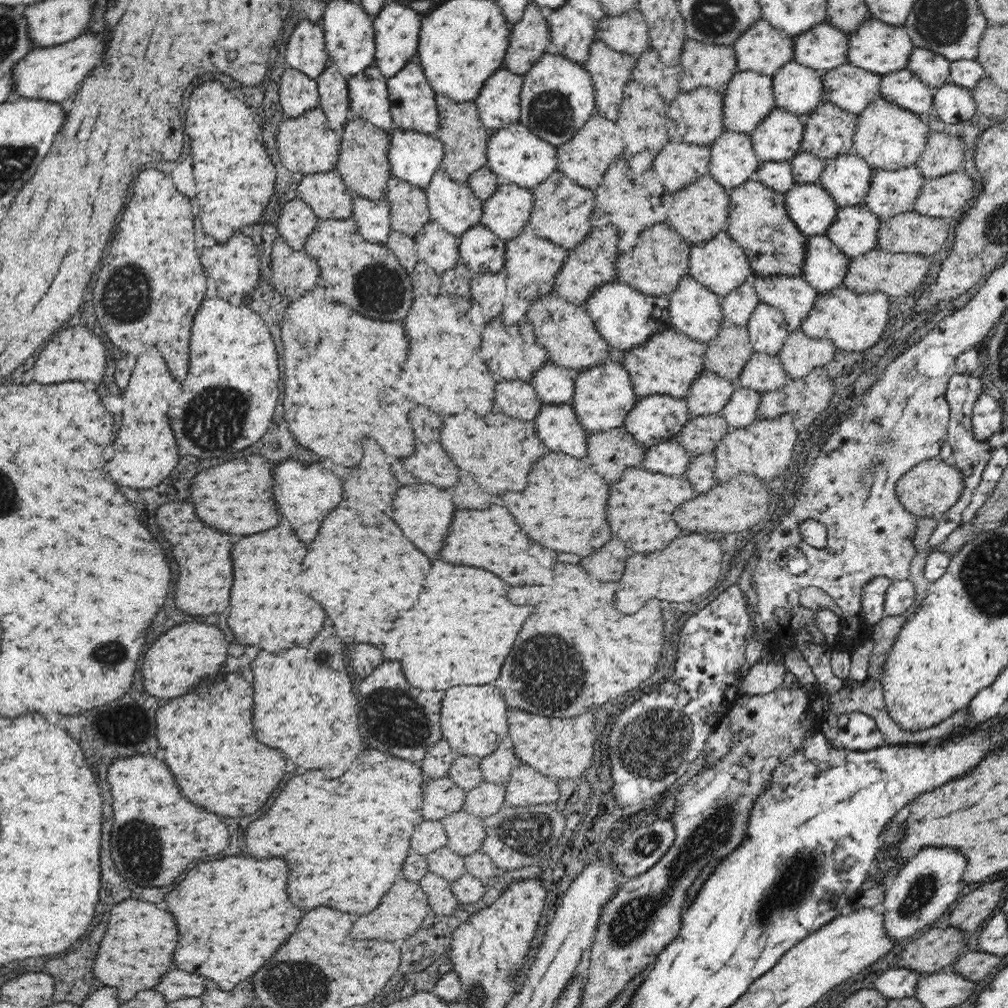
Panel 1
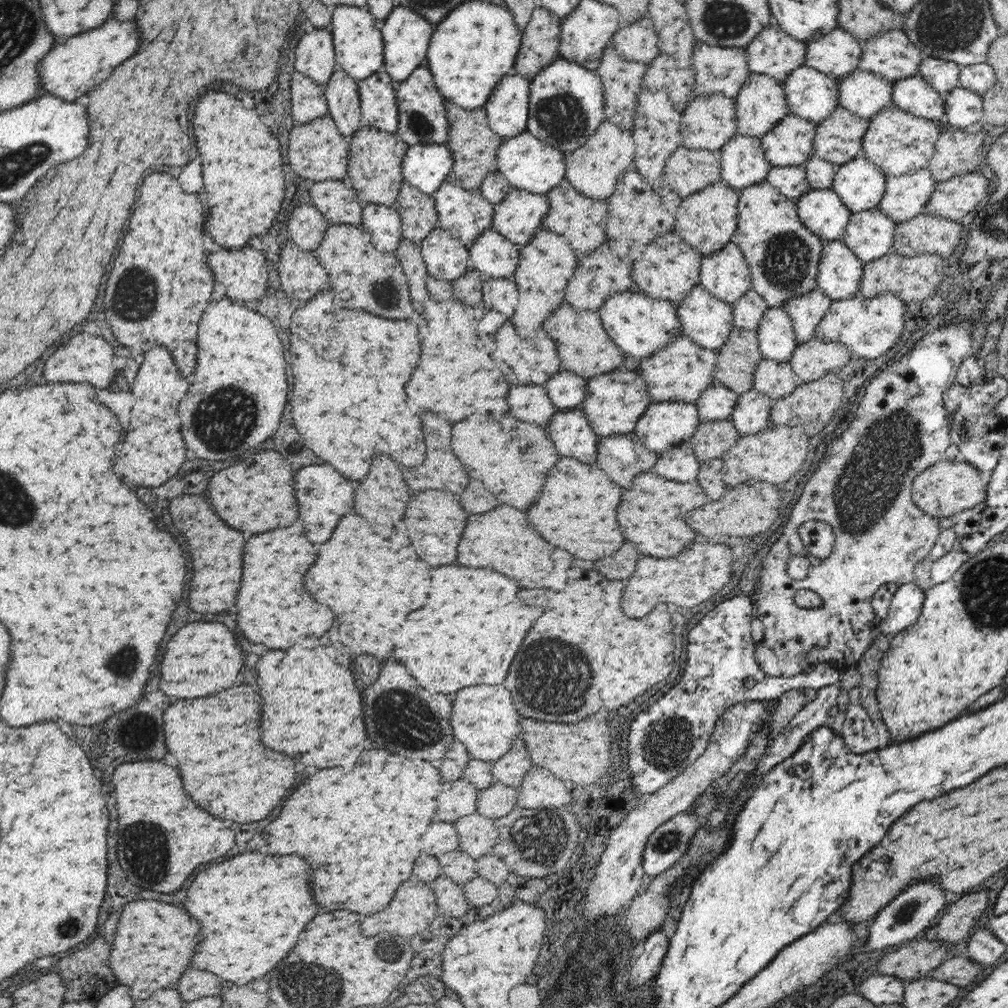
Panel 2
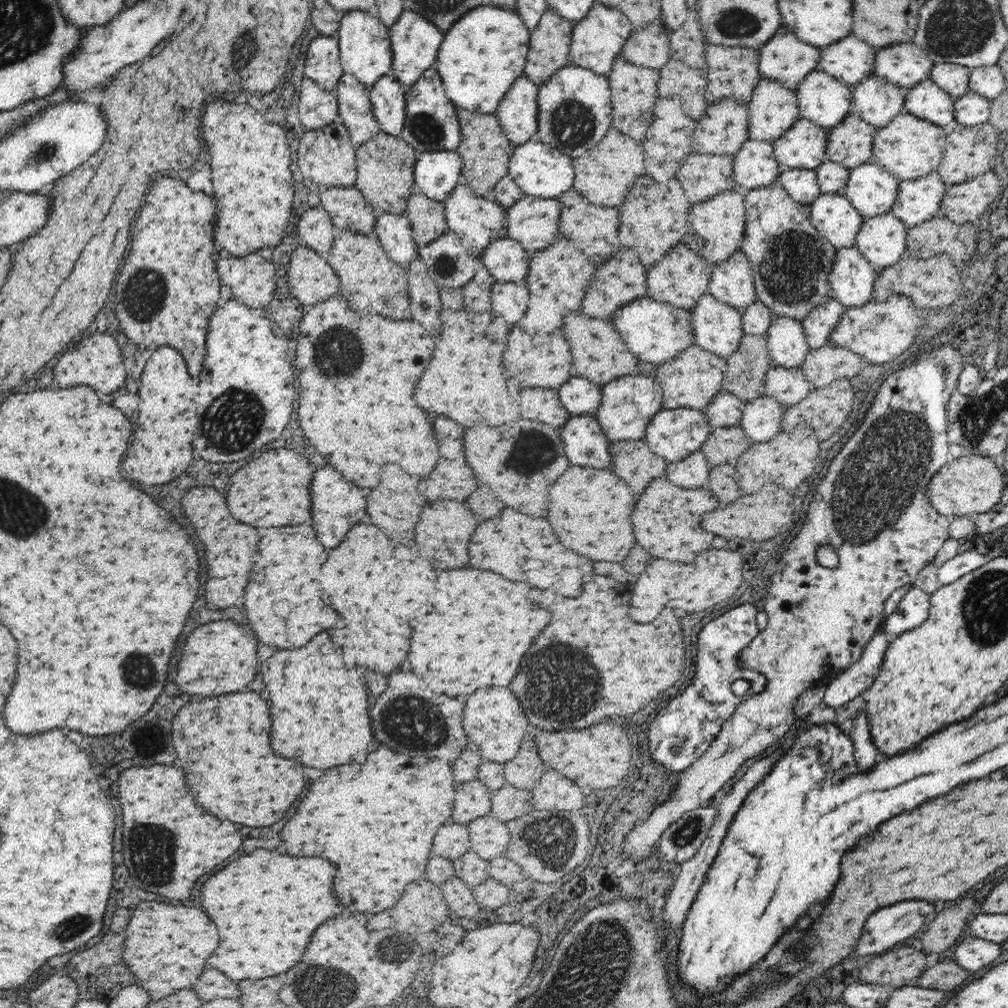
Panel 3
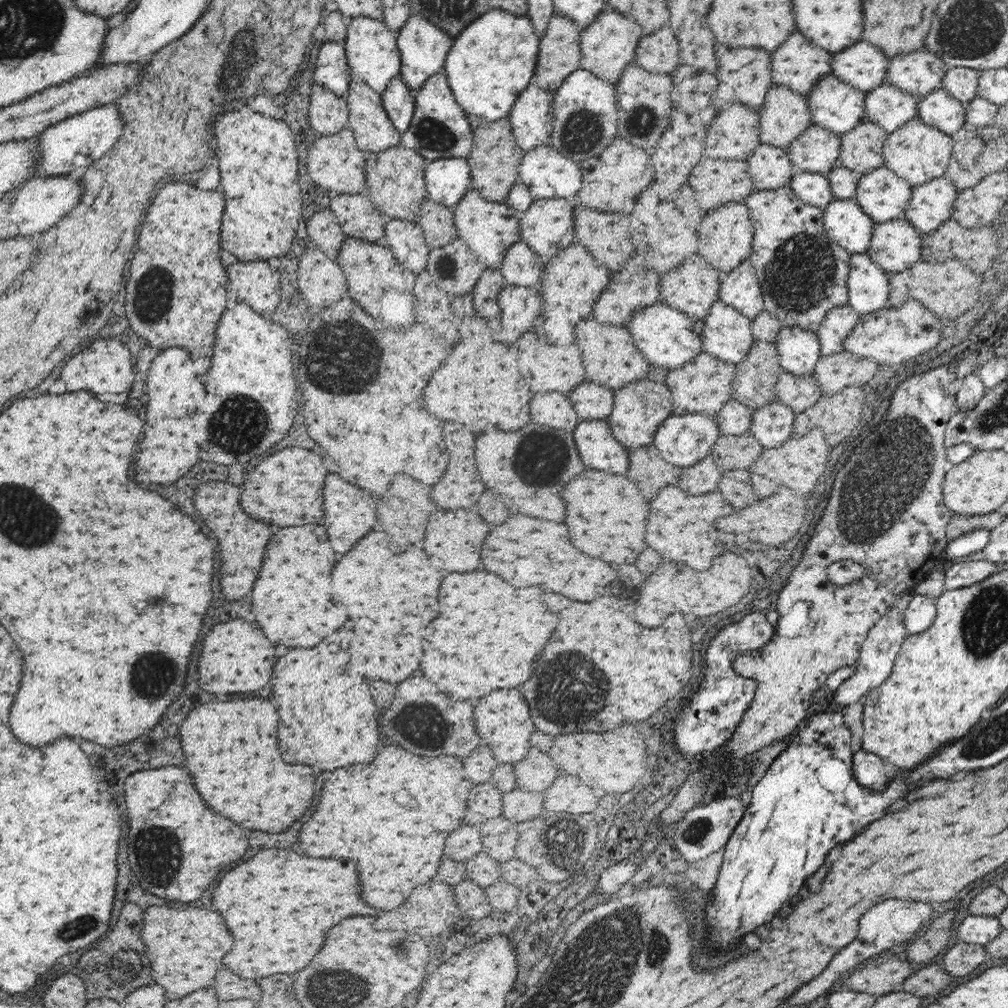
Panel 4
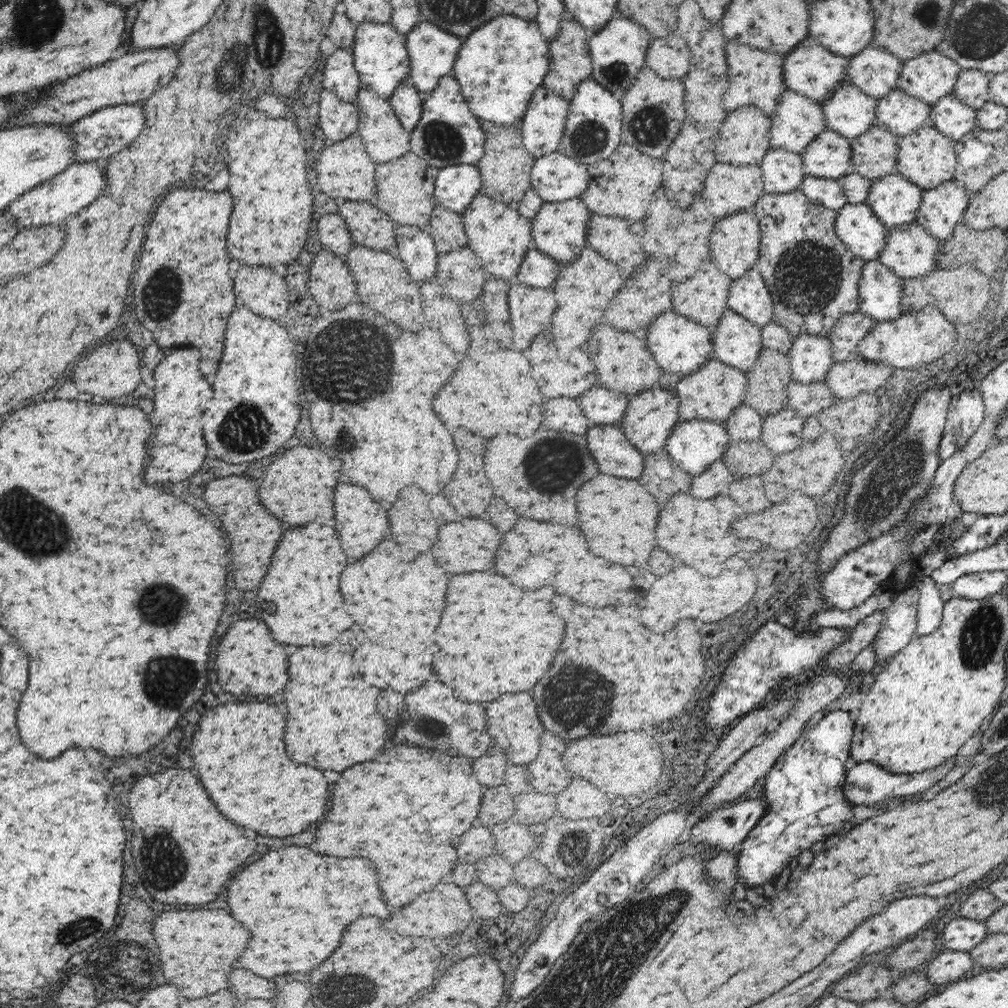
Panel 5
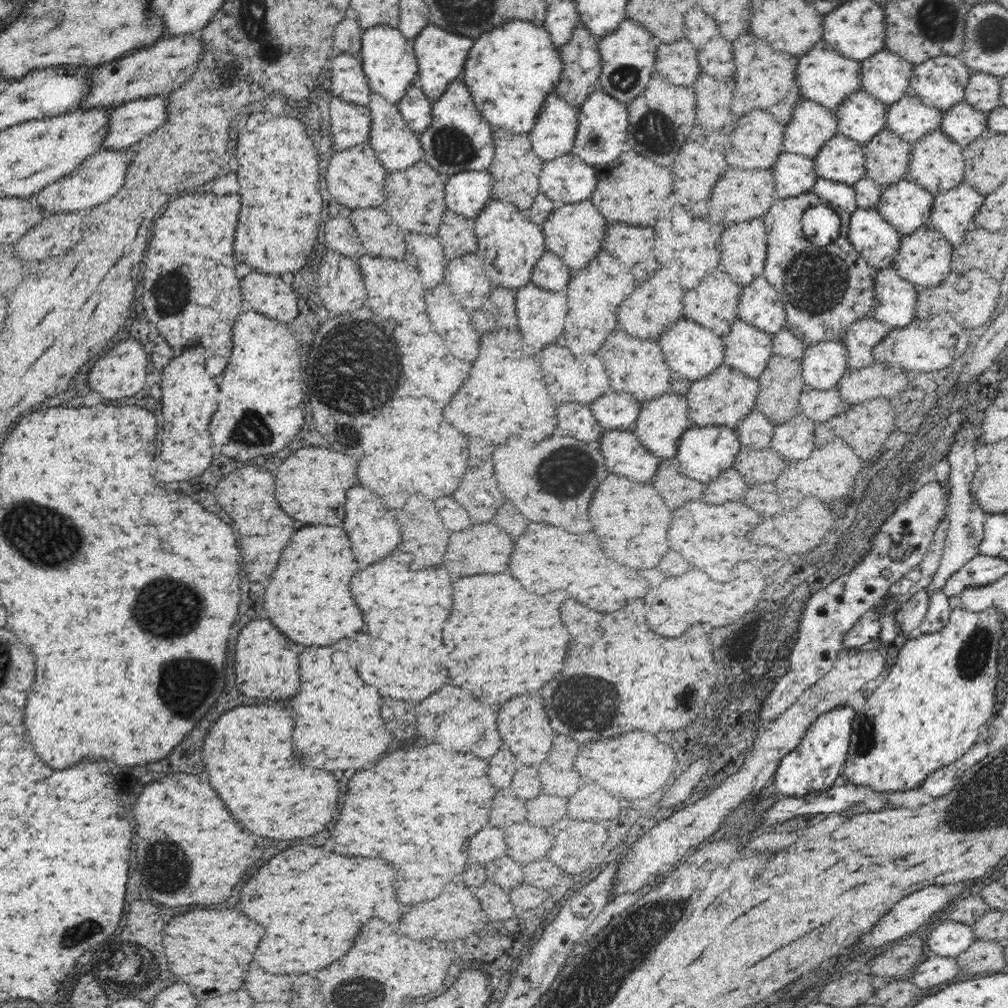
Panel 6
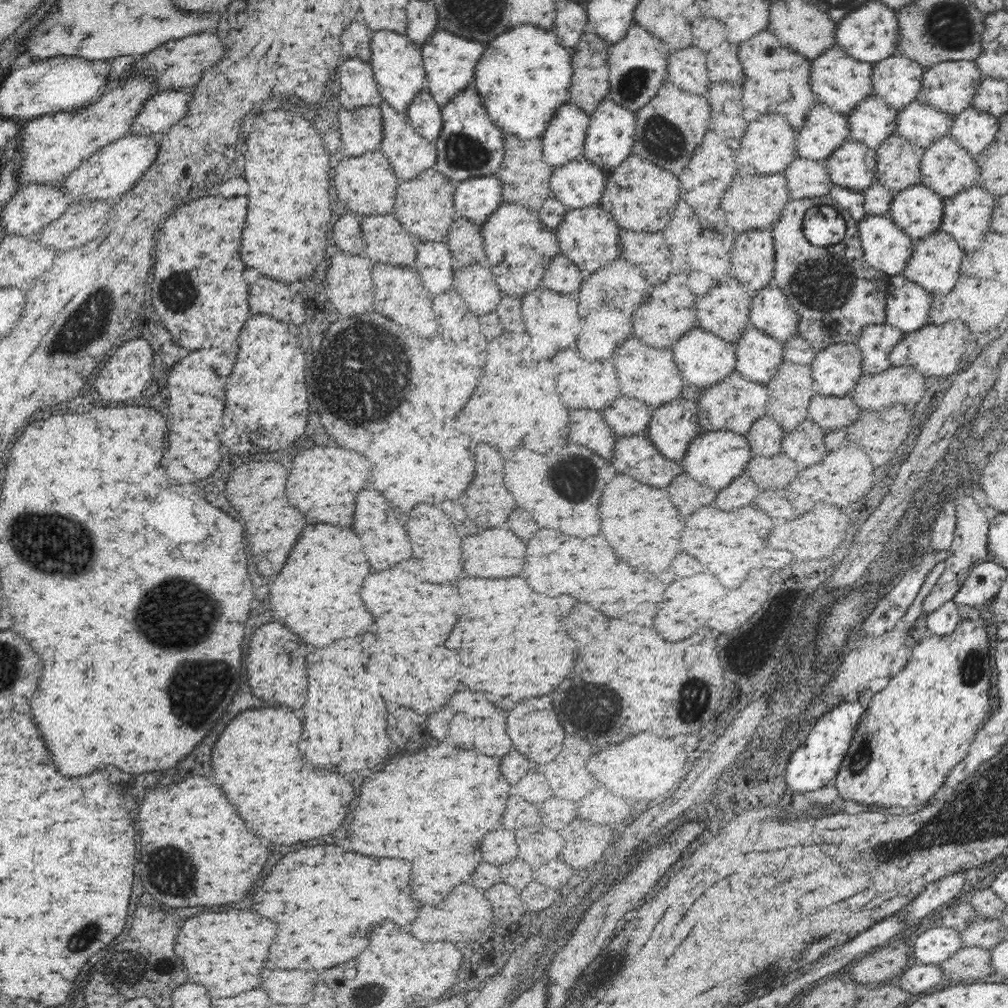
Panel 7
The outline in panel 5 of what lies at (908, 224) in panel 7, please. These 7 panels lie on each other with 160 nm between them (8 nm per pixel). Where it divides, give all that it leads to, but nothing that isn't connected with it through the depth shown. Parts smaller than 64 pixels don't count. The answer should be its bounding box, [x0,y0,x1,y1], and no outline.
[866,174,923,230]

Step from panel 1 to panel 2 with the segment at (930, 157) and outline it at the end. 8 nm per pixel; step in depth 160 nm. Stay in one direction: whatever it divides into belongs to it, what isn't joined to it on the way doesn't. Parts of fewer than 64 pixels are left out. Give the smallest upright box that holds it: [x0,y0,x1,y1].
[928,127,982,183]

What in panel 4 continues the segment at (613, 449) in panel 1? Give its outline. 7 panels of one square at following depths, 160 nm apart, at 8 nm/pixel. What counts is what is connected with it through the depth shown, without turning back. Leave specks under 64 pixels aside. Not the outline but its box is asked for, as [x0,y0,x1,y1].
[628,444,682,498]

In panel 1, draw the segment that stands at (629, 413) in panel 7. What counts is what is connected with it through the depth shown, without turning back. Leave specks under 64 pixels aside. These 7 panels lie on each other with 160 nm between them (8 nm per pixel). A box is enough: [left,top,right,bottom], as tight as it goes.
[530,362,575,405]

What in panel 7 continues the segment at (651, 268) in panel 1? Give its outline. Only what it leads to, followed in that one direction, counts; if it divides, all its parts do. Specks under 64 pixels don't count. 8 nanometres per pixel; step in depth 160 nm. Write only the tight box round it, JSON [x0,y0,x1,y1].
[696,280,752,342]

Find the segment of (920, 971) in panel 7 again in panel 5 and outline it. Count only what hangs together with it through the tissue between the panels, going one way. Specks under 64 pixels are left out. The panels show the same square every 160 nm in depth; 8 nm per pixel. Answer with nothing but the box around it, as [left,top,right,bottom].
[924,949,974,984]

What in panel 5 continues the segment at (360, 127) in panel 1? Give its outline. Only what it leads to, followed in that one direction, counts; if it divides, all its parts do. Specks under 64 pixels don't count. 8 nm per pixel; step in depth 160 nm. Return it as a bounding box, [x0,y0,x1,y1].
[375,151,437,229]

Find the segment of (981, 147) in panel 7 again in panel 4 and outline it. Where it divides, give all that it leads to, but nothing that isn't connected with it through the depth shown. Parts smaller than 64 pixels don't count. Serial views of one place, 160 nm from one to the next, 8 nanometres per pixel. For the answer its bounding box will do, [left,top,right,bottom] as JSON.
[918,89,966,137]

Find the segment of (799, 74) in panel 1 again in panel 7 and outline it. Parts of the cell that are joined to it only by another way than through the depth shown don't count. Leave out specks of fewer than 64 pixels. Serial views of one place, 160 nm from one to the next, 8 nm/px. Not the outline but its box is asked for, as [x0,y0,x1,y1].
[846,96,898,149]

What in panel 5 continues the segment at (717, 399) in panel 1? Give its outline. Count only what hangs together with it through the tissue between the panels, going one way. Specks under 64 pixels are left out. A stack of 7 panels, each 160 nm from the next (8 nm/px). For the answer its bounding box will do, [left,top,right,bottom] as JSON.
[724,404,763,442]

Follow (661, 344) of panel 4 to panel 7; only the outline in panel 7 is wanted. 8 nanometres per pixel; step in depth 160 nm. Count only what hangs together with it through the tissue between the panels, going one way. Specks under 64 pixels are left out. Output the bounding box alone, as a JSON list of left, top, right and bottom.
[674,328,736,386]

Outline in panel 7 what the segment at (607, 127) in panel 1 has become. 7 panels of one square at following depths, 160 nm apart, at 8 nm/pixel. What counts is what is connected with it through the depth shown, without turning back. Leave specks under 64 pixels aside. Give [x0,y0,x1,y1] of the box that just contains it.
[600,154,680,230]

